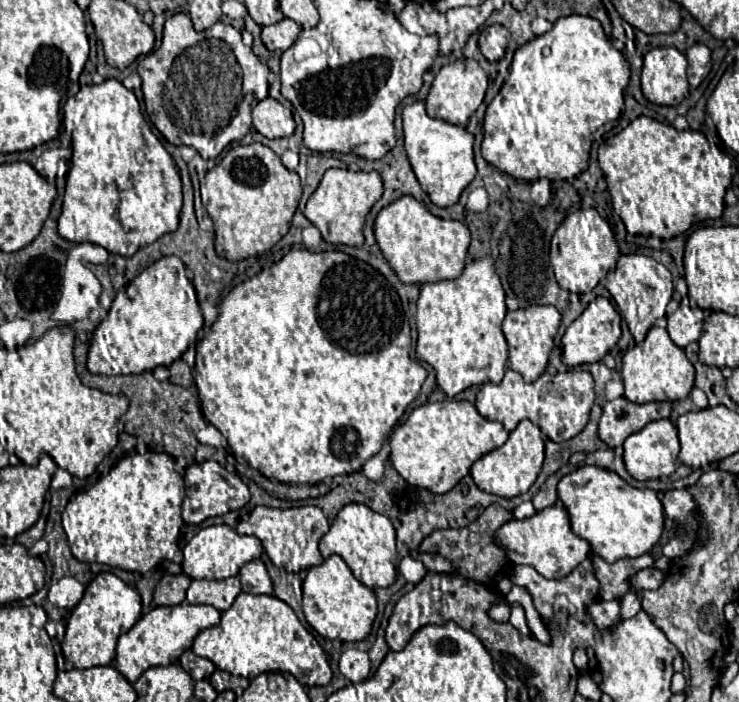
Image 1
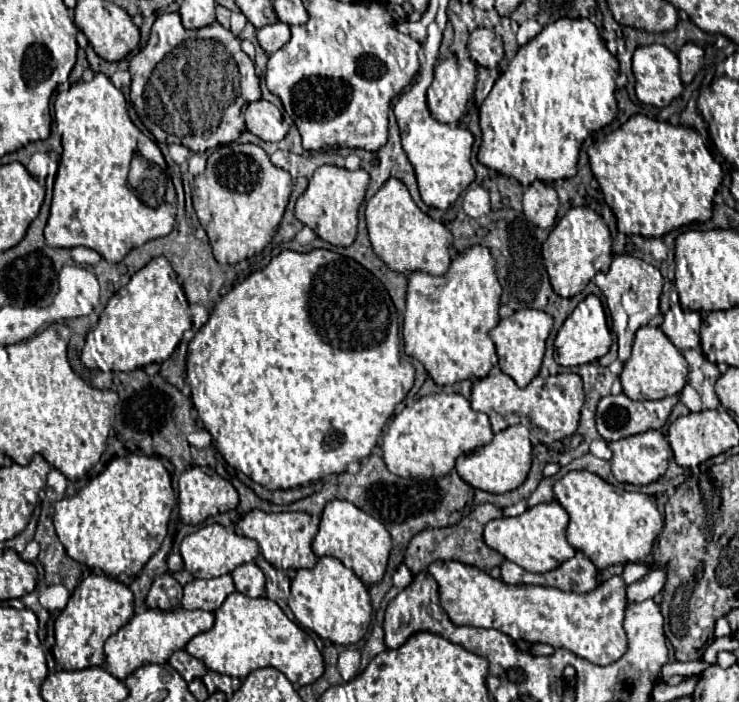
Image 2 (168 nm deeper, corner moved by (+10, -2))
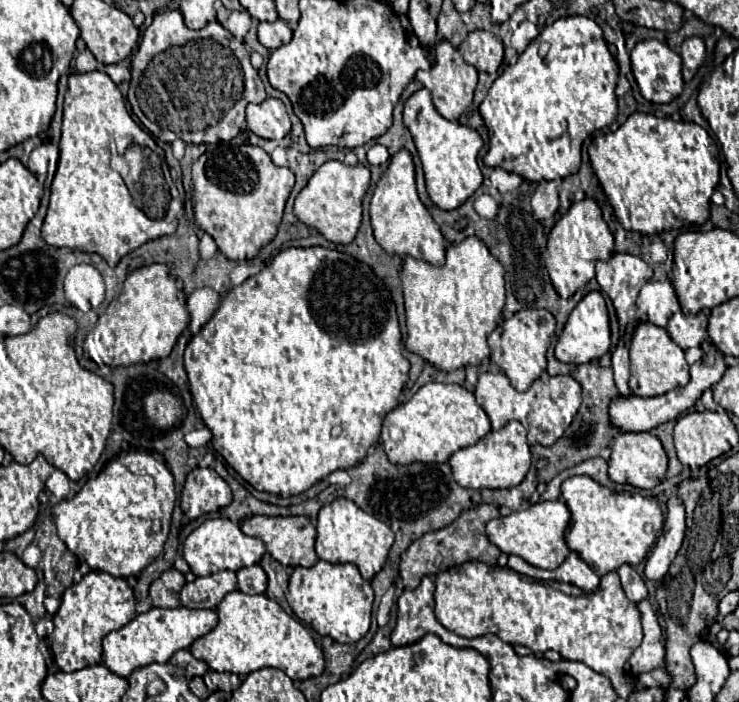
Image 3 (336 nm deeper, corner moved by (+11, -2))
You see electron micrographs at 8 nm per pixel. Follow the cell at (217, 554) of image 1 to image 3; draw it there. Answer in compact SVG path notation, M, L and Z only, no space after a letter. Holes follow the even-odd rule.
M229 518L205 520L199 528L195 528L187 536L183 544L183 558L187 560L195 576L209 576L221 570L239 570L245 566L253 566L261 560L263 554L265 554L265 544L259 538L243 534L241 528L233 524Z

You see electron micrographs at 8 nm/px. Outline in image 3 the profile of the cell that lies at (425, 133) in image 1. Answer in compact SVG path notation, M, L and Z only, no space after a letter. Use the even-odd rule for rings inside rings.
M425 88L415 92L405 102L403 120L405 120L405 126L411 130L417 152L421 156L427 192L429 192L431 200L441 210L459 208L483 184L483 174L477 166L477 156L479 156L479 150L483 148L481 136L477 134L477 130L473 130L469 126L463 126L459 122L449 122L447 118L443 118L435 110L435 106L431 102L431 94Z

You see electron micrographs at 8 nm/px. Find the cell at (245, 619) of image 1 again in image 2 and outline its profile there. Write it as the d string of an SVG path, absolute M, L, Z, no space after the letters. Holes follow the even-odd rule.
M232 592L214 612L214 616L214 628L196 634L186 644L186 652L202 660L208 670L244 680L252 670L272 666L298 686L312 684L322 676L324 662L314 640L298 624L294 624L276 602L268 598L248 598L240 592Z

